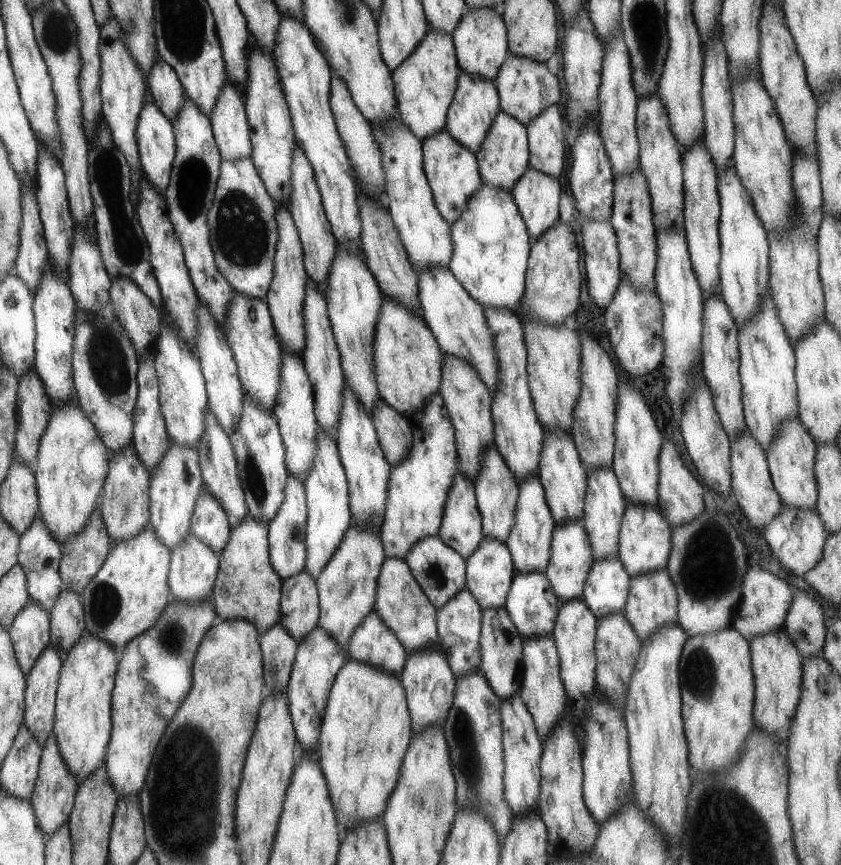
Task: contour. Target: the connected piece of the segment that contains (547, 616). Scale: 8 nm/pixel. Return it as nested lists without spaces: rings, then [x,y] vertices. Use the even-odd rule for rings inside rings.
[[[513,571],[511,586],[507,590],[504,607],[522,640],[527,640],[531,636],[552,636],[555,614],[559,610],[558,605],[557,596],[555,596],[553,588],[547,582],[544,574],[541,572]]]

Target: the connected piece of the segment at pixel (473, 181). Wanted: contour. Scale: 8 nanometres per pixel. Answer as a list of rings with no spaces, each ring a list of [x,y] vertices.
[[[445,129],[422,140],[421,150],[423,172],[431,189],[435,208],[439,211],[441,218],[444,218],[445,222],[451,226],[463,212],[463,206],[469,202],[469,198],[482,185],[475,155],[471,154],[465,146],[461,146],[457,140],[453,140]]]

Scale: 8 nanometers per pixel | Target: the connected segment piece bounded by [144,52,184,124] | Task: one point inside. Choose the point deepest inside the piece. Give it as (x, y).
(165, 91)

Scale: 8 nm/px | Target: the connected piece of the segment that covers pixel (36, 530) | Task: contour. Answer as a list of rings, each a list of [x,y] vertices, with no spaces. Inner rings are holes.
[[[37,514],[29,528],[19,535],[17,560],[26,576],[26,591],[31,602],[39,604],[45,612],[49,612],[59,596],[62,582],[58,574],[58,564],[61,560],[60,542],[53,538],[47,526]]]

